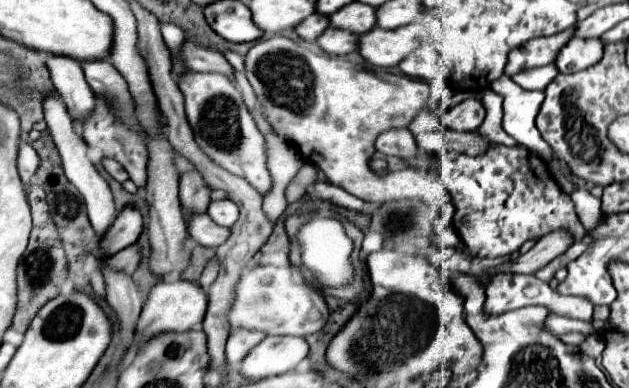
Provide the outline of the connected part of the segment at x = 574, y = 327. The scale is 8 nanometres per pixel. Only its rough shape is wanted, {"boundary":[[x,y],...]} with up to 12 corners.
{"boundary":[[560,317],[548,319],[548,331],[560,337],[570,331],[592,333],[592,323]]}

